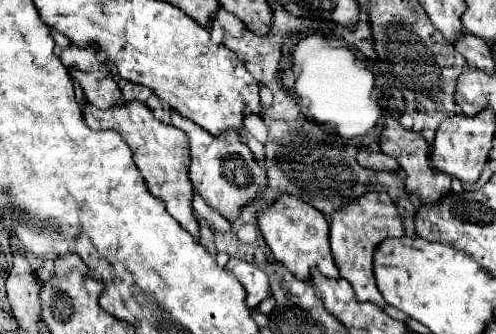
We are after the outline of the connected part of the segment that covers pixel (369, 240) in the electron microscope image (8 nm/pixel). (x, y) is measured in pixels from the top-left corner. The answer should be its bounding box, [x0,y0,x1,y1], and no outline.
[331,191,403,307]

